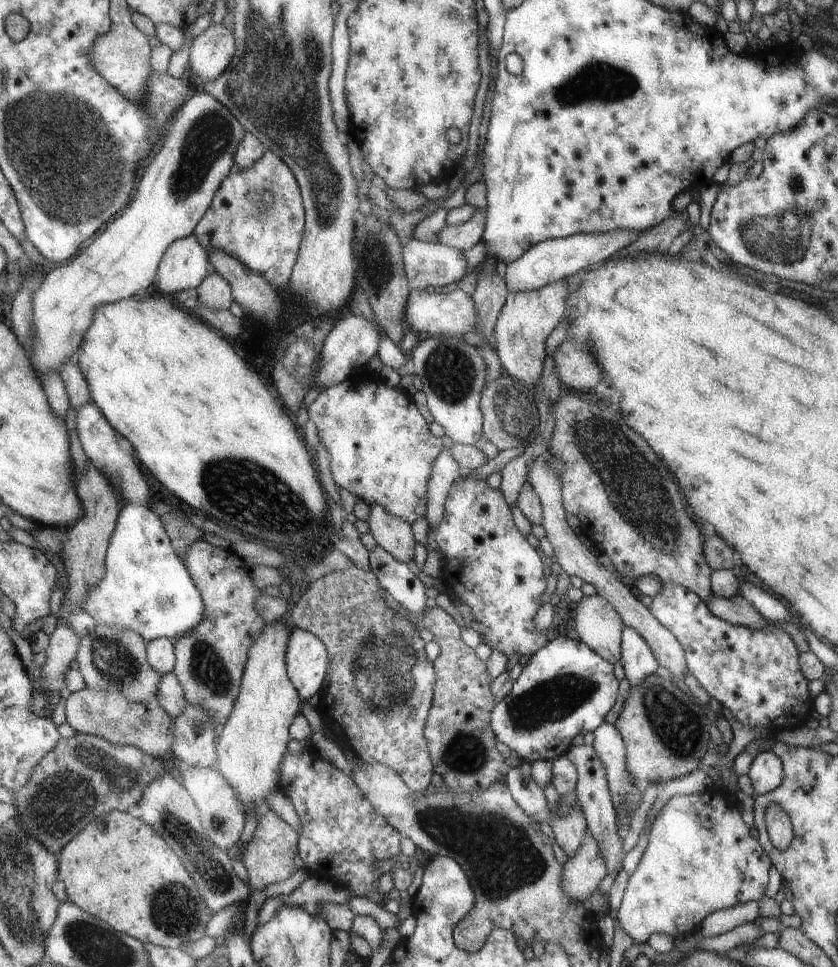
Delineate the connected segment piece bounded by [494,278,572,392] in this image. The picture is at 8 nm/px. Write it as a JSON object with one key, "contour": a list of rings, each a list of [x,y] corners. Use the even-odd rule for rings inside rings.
{"contour":[[[566,278],[554,281],[549,285],[543,286],[541,289],[509,291],[505,305],[498,315],[494,327],[494,343],[495,351],[499,356],[503,370],[506,374],[524,382],[533,392],[538,378],[542,375],[543,362],[546,356],[544,352],[546,350],[546,339],[568,313],[567,296],[571,288],[572,282],[570,282],[569,278]]]}

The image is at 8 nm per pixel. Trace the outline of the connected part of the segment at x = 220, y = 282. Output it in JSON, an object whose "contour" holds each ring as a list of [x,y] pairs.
{"contour":[[[217,272],[208,274],[203,284],[197,286],[197,292],[198,302],[212,310],[228,309],[235,301],[231,283]]]}

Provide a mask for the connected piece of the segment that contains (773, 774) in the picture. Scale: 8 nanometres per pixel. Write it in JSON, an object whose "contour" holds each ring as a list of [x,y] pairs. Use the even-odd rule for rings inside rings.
{"contour":[[[762,751],[752,761],[749,777],[754,788],[752,798],[773,791],[783,784],[783,762],[772,751]]]}

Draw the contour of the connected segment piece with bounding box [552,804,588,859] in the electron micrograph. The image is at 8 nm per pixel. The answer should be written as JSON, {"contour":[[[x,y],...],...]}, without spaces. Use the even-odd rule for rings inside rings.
{"contour":[[[576,804],[564,818],[556,819],[552,823],[552,828],[558,845],[568,854],[568,859],[572,858],[580,848],[582,836],[588,832],[581,805]]]}

